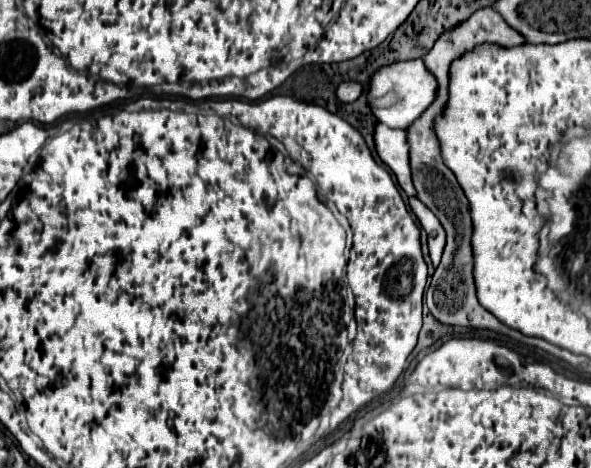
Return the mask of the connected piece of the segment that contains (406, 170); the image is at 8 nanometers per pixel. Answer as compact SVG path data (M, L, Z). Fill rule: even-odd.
M382 122L374 126L374 146L380 156L380 160L396 174L396 180L400 188L414 196L414 186L410 178L410 164L408 164L408 144L406 144L406 132L394 130Z

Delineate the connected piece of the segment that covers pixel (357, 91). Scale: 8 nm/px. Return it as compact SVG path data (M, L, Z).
M342 82L336 90L340 102L354 102L362 94L362 86L358 82Z

